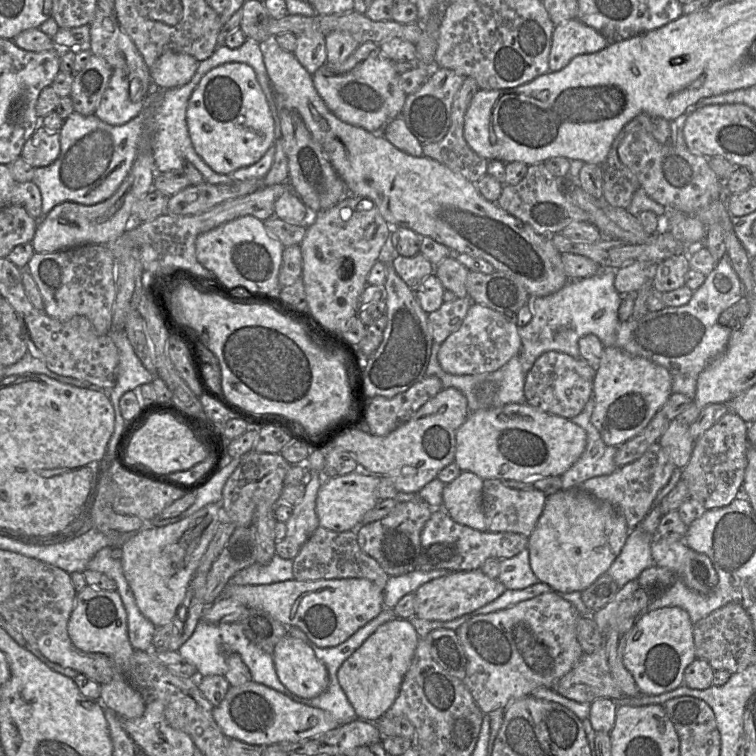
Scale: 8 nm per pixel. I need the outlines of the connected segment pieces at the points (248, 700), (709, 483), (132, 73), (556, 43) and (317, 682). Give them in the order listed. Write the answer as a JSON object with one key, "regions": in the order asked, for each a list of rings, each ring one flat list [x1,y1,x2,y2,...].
{"regions":[[[253,681,231,687,222,702,213,707,213,717,227,738,260,746,299,742,318,737,339,726,330,713,296,702,273,688]],[[734,412,723,415,695,441,689,463,682,468,690,500,701,510,718,509,729,505,742,491,745,469,748,424]],[[99,8,90,25,90,51,102,57,112,70,121,69,129,78,139,79,145,96,155,88,150,69,132,40,121,29,114,15,108,15]],[[578,19,555,25,549,53,549,71,561,70,577,55,598,52,608,44,602,34]],[[288,633,277,642,271,655,279,680,295,695,310,699,327,689,326,666,301,639]]]}

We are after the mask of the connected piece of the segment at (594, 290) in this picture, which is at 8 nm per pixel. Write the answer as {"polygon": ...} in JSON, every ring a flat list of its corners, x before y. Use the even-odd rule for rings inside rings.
{"polygon":[[726,252,717,262,714,270,706,276,703,284,693,291,688,303,682,306,666,306,658,311,648,311,638,320,622,322,618,318,618,310,622,302,622,295,618,293,614,286,616,269,618,268,602,268,594,276,569,280,564,287,551,295,531,298,533,316,528,324,523,327,518,327,518,333,522,342,519,356,512,357,505,365,493,372,474,375,453,375,444,372,440,367,438,351,441,343,433,341,425,377,436,376,440,379,443,389,455,388,459,390,467,399,469,413,480,409,501,407,511,403,523,404,526,401,524,394,525,375,541,354,547,351,558,351,574,358,579,358,579,339,587,334,594,334,599,338,604,347,616,347,627,354,641,356,655,364,663,366,671,375,672,393,681,393,693,400,699,374,715,357,726,349,731,336,732,329,718,322,719,315,743,297,743,284,729,263,728,257],[486,381,493,383,496,389,492,395,478,398,478,387]]}

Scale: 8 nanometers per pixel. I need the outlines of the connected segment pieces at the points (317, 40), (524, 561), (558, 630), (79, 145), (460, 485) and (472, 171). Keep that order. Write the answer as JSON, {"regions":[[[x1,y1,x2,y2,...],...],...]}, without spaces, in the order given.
{"regions":[[[304,31,297,36,293,52,301,65,312,75,327,62,325,35,318,31]],[[525,548,511,558,500,560,497,579,506,589,524,589,539,582,530,566,529,550]],[[557,592,542,593,518,604,472,617,457,630,467,659,464,683,484,714,505,709,513,700,529,696,539,687,552,685,578,662,584,654,576,635,580,615,575,607]],[[247,39,236,49,219,44,209,58,198,63,195,74,187,84,179,88,158,91,156,105,150,108,146,106,137,117,126,124,113,126,103,122,95,114,84,116,73,111,58,132,61,146,58,158,50,165,34,170,32,182,38,186,41,193,43,217,53,207,66,201,82,205,95,205,110,198,128,175,137,156,140,142,147,133,150,134,156,174,182,170,184,165,189,162,202,174,207,183,217,185,235,181,231,174,214,172,196,153,186,121,188,101,202,77,214,67,228,62,246,63,256,73,274,120,275,138,280,138,280,117,263,60,264,45,252,39]],[[461,471,452,482,445,484,442,507,457,523,479,531,488,531,483,511,483,479,478,475]],[[465,77,452,104,450,126,446,135,440,141,423,145,424,156,446,165,452,171,463,175,467,180,473,182,474,184,487,173,488,160,480,157,469,147,464,138,463,130,466,110,471,102,471,99,478,90,479,87,476,80,472,77]]]}

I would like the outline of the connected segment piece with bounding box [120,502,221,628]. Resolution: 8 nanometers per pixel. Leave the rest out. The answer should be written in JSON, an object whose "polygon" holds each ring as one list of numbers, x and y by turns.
{"polygon":[[221,502,211,503,176,523,163,527,146,525,120,546,123,573,135,602,157,628,174,617,220,519]]}

